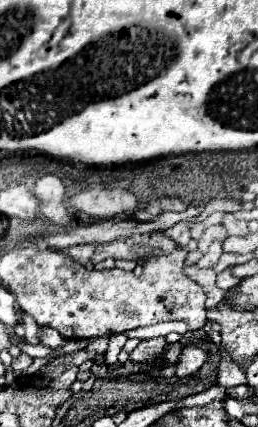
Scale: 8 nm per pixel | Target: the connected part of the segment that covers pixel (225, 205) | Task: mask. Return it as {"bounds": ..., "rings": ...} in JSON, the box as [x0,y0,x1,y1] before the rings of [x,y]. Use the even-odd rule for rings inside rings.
{"bounds":[193,200,241,220],"rings":[[[211,200],[205,208],[203,208],[203,212],[197,216],[197,218],[193,218],[193,220],[205,220],[209,214],[213,214],[215,210],[221,210],[221,212],[237,212],[237,210],[241,210],[241,202],[239,200]]]}

